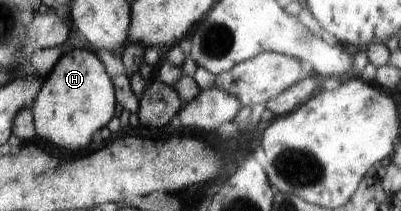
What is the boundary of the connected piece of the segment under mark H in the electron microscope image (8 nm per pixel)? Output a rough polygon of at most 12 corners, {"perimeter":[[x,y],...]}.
{"perimeter":[[71,51],[33,106],[39,139],[81,151],[111,121],[101,61]]}

